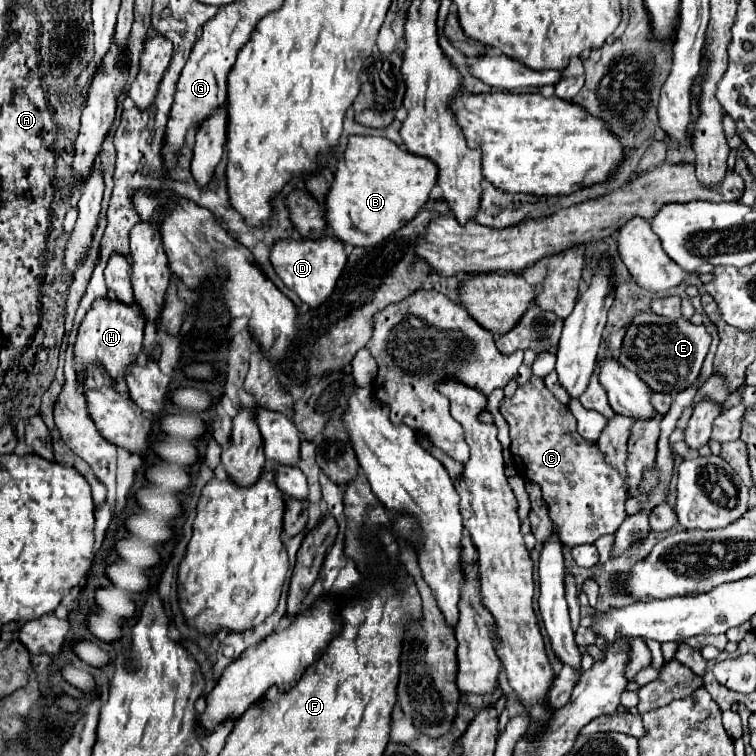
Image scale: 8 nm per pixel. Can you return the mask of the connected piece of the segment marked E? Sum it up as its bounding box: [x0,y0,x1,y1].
[619,312,711,394]

